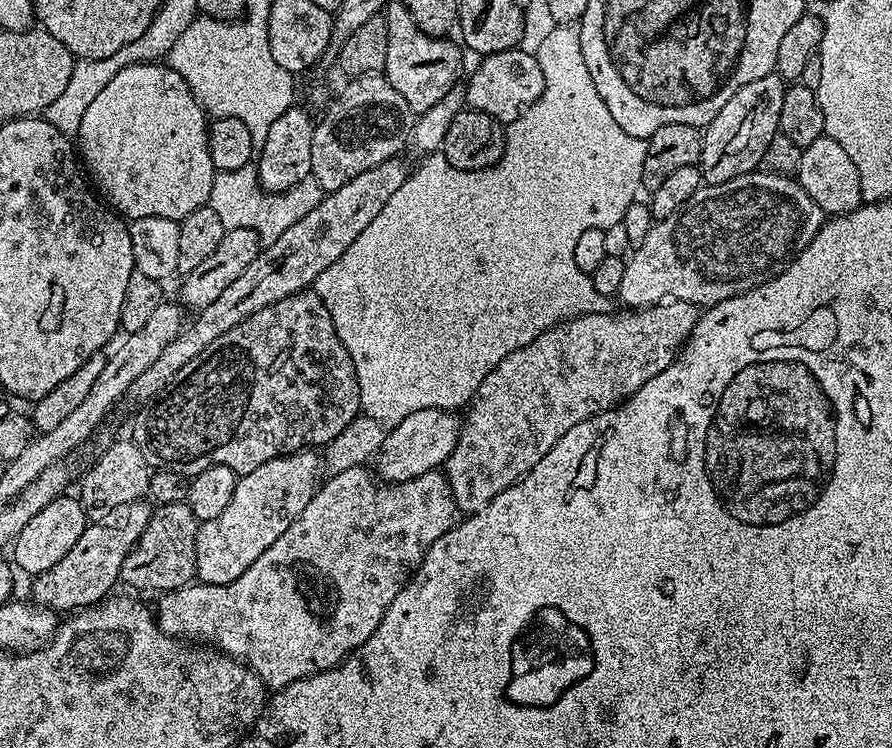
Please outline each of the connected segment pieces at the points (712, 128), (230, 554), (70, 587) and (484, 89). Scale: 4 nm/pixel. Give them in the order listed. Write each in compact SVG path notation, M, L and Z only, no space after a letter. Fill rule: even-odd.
M775 74L766 78L758 78L754 82L746 82L722 110L703 129L701 142L701 156L698 163L700 174L704 184L721 184L730 182L730 178L738 178L747 172L755 172L763 165L766 146L780 131L780 115L782 114L782 98L786 82L781 76Z
M301 450L291 456L276 456L270 462L262 462L258 470L241 475L226 510L218 518L203 521L198 530L196 575L199 583L229 584L246 574L290 530L290 522L306 510L306 502L310 502L318 487L316 475L321 472L321 457L315 451Z
M135 500L118 506L118 510L106 514L106 518L91 521L82 538L70 546L70 551L56 565L34 577L31 599L57 614L72 614L100 603L113 591L115 584L121 583L122 562L126 562L126 554L130 554L138 538L142 538L142 530L146 530L153 511L151 503Z
M517 46L510 50L495 52L483 57L480 65L472 72L472 77L464 84L464 99L467 107L474 111L482 111L507 126L514 122L542 94L544 79L542 66L538 66L535 55L531 51L523 52Z

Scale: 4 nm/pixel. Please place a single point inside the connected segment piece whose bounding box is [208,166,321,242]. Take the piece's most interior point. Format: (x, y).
(236, 195)

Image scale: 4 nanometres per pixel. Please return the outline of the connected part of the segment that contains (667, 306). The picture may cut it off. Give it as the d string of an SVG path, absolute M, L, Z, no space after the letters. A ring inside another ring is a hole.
M674 299L666 300L659 304L651 304L648 308L613 310L602 314L576 316L572 320L563 320L562 323L556 324L550 330L538 334L538 338L534 338L534 342L530 342L525 348L514 350L514 354L502 358L502 362L498 362L498 366L494 366L494 370L490 370L490 374L486 374L486 378L482 378L478 390L472 395L471 400L468 401L466 411L462 416L458 442L454 446L448 460L442 465L444 477L448 479L448 485L452 491L453 498L456 500L457 509L464 514L482 510L482 506L486 506L495 496L502 494L502 490L506 490L510 485L516 484L531 468L538 466L538 462L542 462L542 458L546 458L550 446L554 446L554 442L558 442L558 438L562 438L562 434L566 434L566 430L574 430L574 426L578 426L578 422L582 422L587 416L604 412L608 408L615 408L625 398L633 396L646 382L650 382L650 378L654 378L654 374L662 374L662 370L666 370L666 366L670 366L670 362L674 362L674 358L688 341L697 319L697 305L685 300Z

